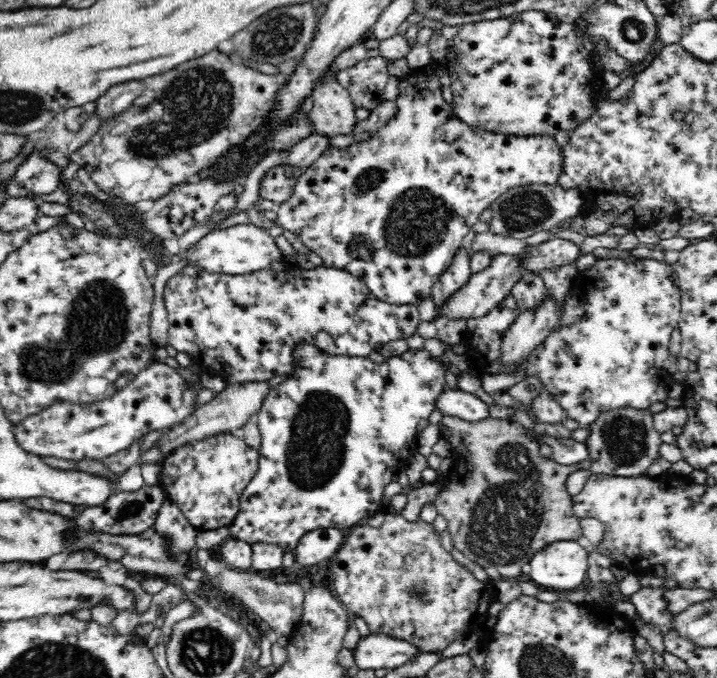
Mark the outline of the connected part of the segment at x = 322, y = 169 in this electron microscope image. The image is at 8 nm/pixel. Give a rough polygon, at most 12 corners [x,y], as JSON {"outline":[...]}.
{"outline":[[429,72],[277,212],[388,304],[431,296],[552,135],[476,131]]}

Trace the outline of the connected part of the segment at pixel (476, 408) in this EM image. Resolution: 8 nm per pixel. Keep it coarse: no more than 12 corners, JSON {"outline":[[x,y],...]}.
{"outline":[[445,387],[434,404],[442,416],[470,422],[488,405],[459,387]]}

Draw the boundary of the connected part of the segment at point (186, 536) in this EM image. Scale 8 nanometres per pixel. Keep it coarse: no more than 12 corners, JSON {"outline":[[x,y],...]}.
{"outline":[[169,500],[153,527],[171,552],[189,552],[198,531]]}

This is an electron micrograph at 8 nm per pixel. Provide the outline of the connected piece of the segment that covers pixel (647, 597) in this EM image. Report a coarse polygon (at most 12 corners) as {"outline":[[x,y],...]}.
{"outline":[[640,587],[627,599],[637,618],[674,628],[661,587]]}

